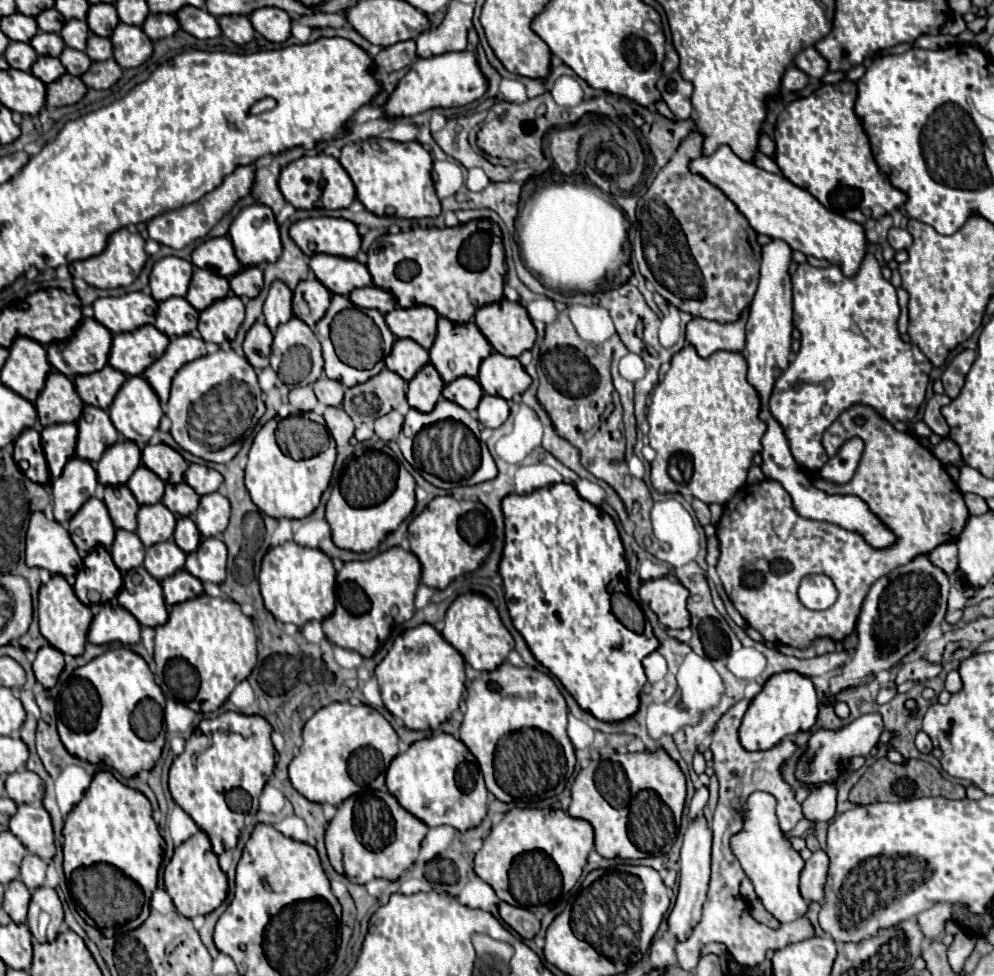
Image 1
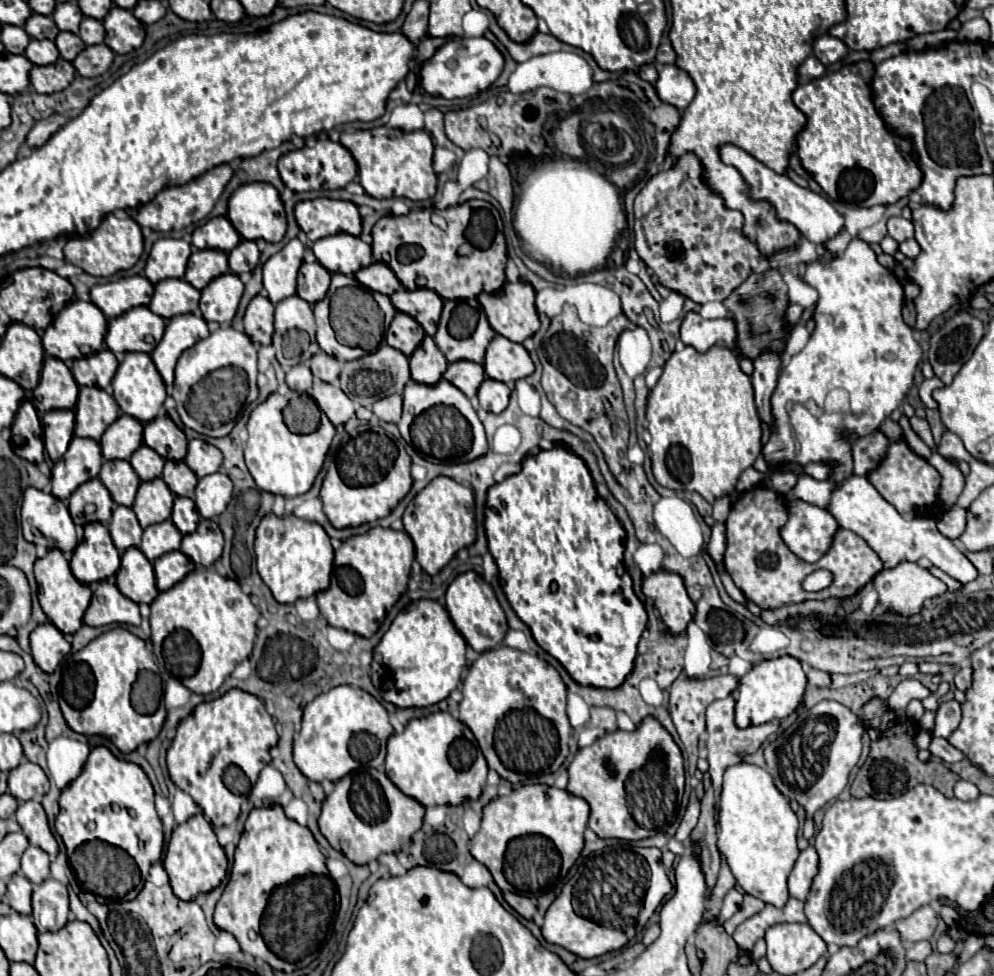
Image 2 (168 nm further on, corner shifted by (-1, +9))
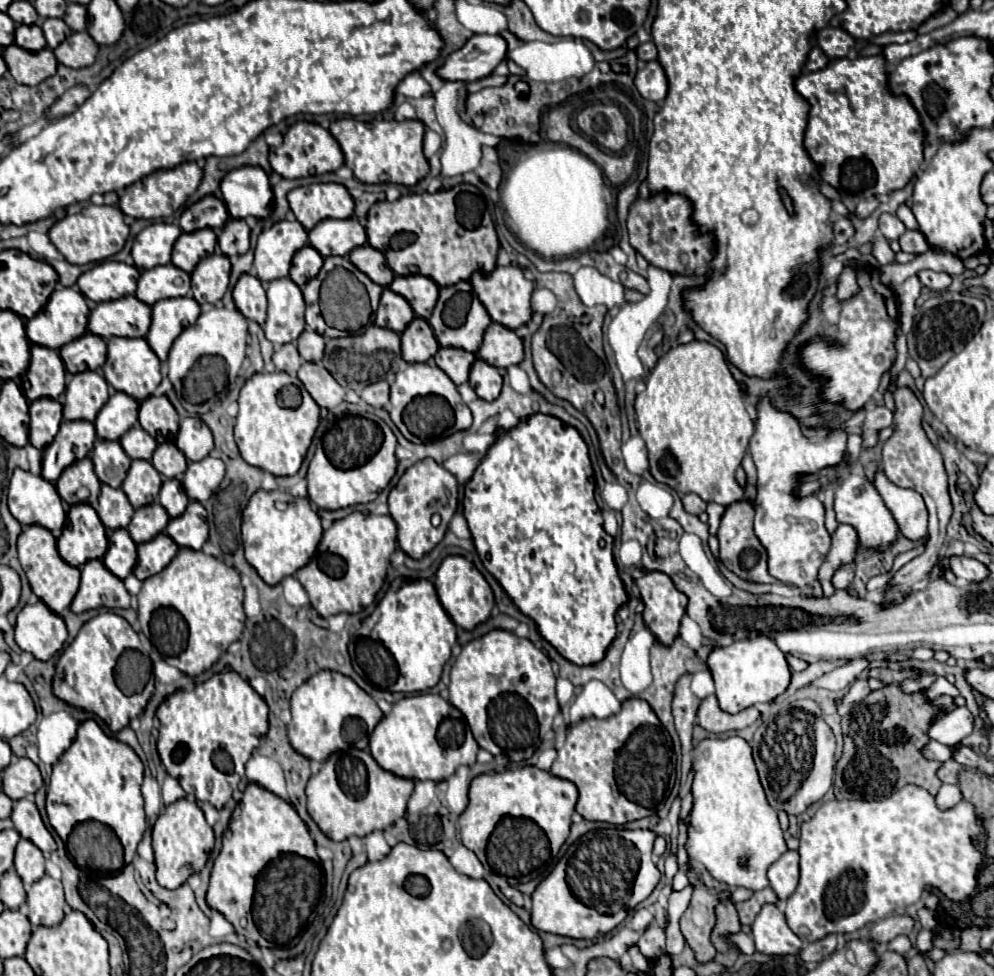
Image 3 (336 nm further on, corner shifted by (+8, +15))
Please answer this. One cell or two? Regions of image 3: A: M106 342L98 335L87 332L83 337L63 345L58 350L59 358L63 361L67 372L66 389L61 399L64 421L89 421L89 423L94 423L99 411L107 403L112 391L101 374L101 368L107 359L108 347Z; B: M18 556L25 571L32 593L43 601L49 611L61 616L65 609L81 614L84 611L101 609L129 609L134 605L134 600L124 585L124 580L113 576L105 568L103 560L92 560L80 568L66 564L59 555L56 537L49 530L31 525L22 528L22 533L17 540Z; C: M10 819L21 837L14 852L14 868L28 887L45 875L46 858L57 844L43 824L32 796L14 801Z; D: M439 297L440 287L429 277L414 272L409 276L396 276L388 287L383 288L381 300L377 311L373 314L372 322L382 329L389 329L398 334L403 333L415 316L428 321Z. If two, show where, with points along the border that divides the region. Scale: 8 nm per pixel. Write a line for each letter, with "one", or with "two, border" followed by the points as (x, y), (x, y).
A: two, border (100, 371), (85, 369), (67, 375)
B: two, border (80, 568), (79, 585), (69, 605), (70, 607)
C: two, border (21, 838), (30, 840), (46, 857)
D: two, border (387, 288), (402, 296), (416, 315)

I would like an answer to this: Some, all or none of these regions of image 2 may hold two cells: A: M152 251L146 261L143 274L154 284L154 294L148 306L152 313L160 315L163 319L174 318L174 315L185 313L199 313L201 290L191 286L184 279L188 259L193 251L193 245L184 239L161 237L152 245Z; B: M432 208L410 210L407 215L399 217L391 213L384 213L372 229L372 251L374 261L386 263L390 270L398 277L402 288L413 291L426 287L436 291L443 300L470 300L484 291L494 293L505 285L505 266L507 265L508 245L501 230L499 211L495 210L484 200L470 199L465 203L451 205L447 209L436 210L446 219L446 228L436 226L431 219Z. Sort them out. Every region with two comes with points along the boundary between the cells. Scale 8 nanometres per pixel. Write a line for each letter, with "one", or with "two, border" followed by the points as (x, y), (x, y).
A: two, border (183, 278), (164, 278), (154, 284)
B: one

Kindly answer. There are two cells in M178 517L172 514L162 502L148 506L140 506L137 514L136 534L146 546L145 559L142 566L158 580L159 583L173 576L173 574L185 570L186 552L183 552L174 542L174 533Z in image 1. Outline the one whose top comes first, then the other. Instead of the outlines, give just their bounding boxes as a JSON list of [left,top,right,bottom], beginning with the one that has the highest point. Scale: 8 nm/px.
[[136,502,178,548],[142,541,186,583]]

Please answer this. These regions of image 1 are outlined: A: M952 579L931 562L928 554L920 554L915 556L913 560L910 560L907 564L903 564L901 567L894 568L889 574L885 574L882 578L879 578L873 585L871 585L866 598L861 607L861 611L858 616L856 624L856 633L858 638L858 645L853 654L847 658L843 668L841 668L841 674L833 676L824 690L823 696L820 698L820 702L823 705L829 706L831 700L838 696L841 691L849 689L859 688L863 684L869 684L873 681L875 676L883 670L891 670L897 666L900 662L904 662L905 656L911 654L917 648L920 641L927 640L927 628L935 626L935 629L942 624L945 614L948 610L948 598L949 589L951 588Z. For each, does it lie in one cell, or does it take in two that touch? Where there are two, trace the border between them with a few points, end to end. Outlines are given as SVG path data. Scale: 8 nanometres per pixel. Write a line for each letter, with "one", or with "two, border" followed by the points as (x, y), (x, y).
A: one

